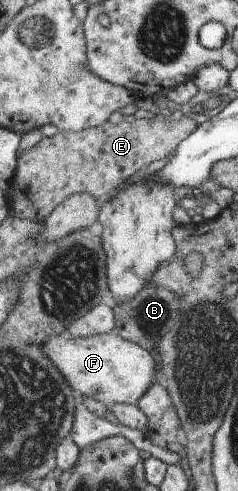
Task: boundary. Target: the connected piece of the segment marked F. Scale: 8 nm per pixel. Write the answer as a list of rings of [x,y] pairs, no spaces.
[[[114,332],[96,334],[87,338],[74,338],[68,333],[54,334],[47,337],[47,340],[41,345],[41,349],[54,362],[54,365],[57,365],[62,377],[66,378],[79,396],[95,399],[108,407],[121,403],[137,405],[138,400],[155,382],[156,367],[159,368],[159,364],[150,357],[150,351],[146,351],[136,342],[128,341]]]

